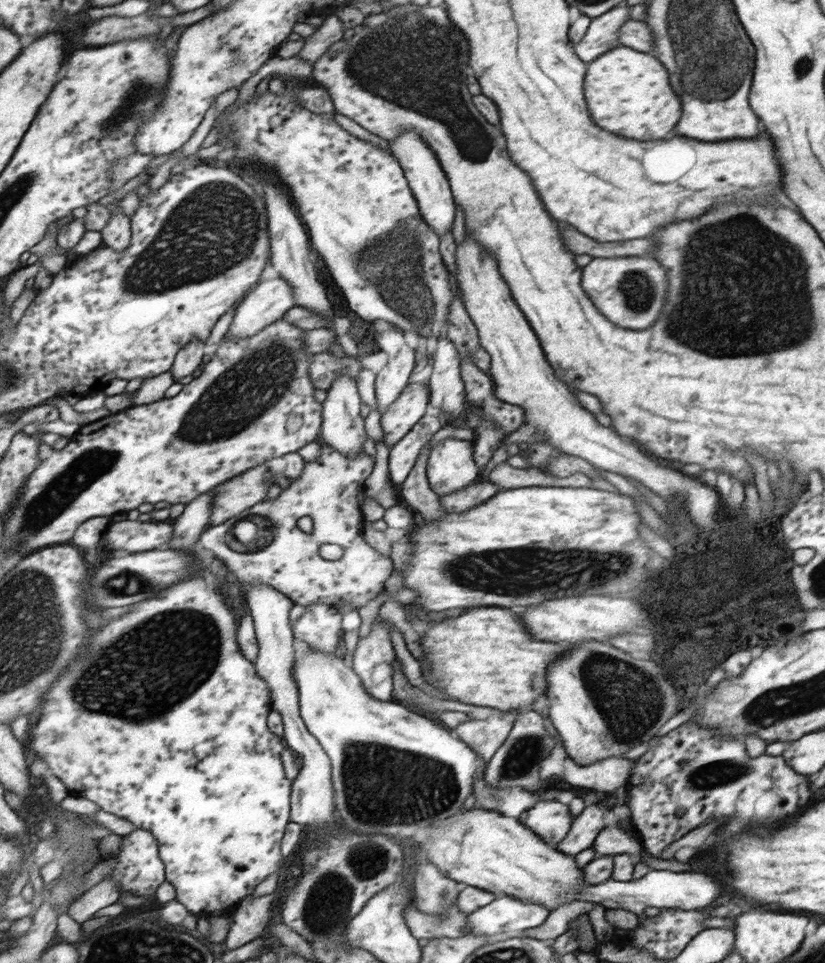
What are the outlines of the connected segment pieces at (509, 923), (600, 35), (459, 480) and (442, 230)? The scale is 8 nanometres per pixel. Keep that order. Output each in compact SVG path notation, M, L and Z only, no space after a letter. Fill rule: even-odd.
M505 895L466 916L471 934L495 936L501 932L516 932L540 925L548 909Z
M623 2L591 19L584 37L573 45L573 50L577 50L583 62L591 62L603 52L619 47L620 30L629 18L629 6Z
M443 439L433 447L427 460L427 477L431 490L443 497L465 489L477 478L471 444L466 440Z
M402 130L402 134L398 134L393 141L387 141L387 147L390 154L399 160L404 171L404 177L408 181L408 186L412 194L415 195L424 222L431 226L432 230L435 230L435 233L440 234L440 236L449 233L451 224L453 224L455 206L451 202L448 179L432 148L429 148L429 144L425 143L425 140L420 138L419 133L415 130Z

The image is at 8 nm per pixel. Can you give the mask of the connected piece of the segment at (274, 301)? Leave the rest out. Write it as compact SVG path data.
M278 276L260 282L236 307L224 339L247 338L283 318L296 305L288 280Z

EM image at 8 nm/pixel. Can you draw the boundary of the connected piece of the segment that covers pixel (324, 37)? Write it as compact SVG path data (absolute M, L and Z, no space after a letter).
M337 16L328 17L316 32L305 40L306 43L297 56L305 59L309 65L315 65L327 53L331 44L346 38L349 32L343 31L343 28L345 24L340 23Z

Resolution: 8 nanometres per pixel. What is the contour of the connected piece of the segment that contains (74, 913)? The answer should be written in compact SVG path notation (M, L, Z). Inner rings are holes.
M103 878L72 903L68 914L79 924L89 922L94 918L93 914L115 904L119 896L121 896L121 886L115 880Z

